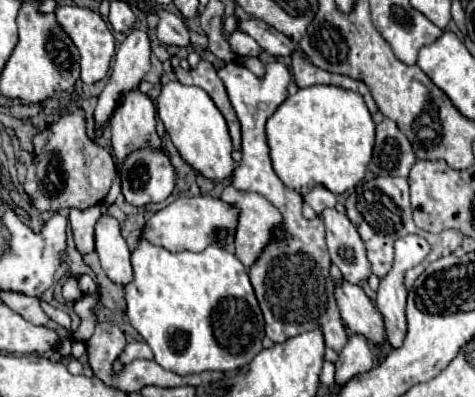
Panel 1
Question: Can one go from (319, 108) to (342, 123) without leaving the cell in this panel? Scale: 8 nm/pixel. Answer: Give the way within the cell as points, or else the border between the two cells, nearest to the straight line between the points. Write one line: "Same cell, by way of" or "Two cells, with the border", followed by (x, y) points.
Same cell, by way of (319, 116)

